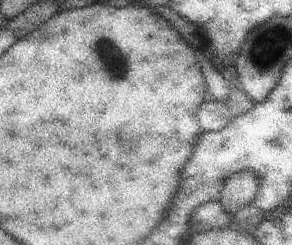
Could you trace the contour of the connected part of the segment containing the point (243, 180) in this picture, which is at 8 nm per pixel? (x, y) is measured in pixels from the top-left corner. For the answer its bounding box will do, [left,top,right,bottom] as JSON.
[218,170,259,215]

